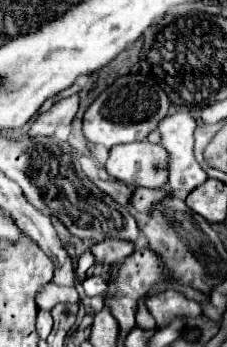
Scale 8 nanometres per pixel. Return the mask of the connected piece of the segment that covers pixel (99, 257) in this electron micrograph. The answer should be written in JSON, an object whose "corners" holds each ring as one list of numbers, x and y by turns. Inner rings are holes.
{"corners":[[105,239,93,247,93,255,97,263,107,263,107,265,117,265,125,257,129,257,135,251,135,243,125,241,125,239]]}

